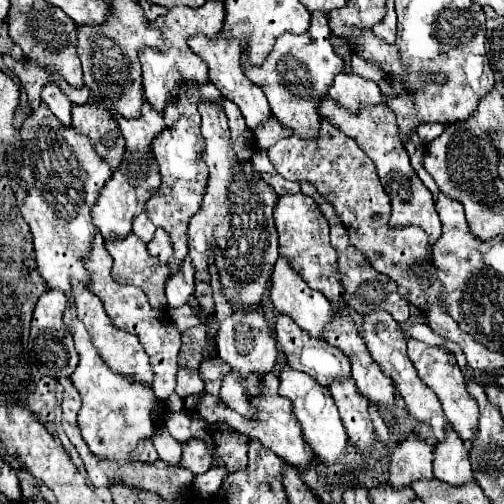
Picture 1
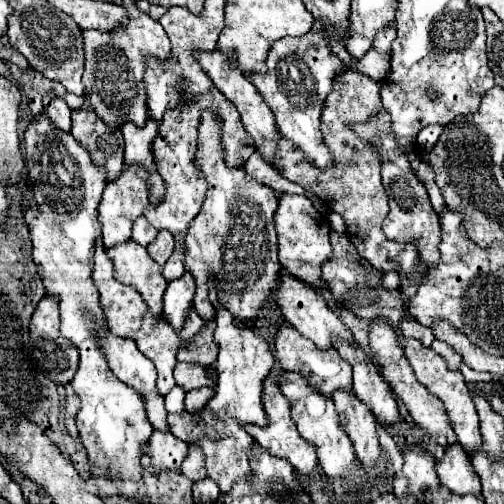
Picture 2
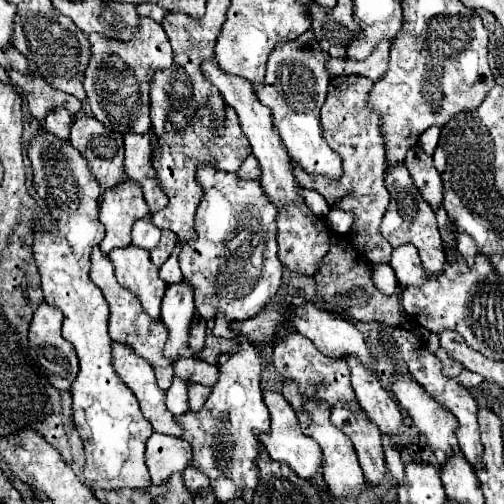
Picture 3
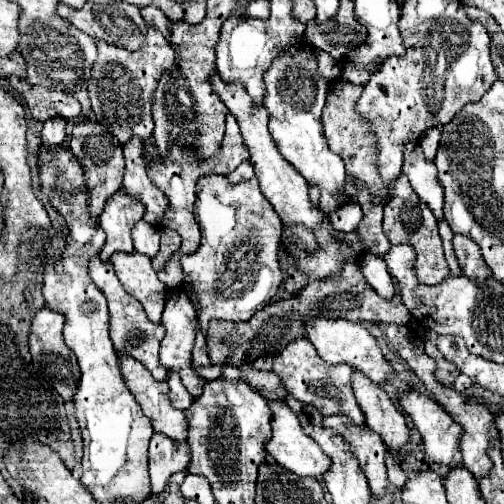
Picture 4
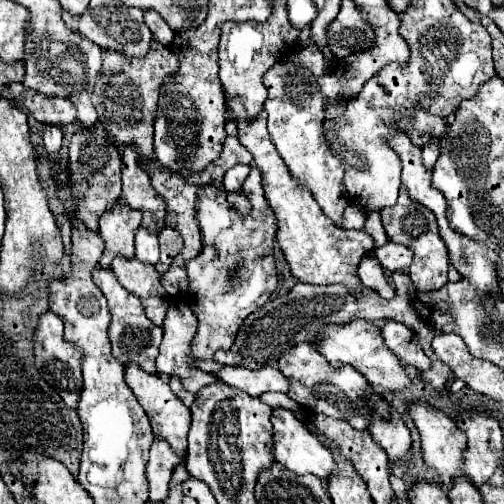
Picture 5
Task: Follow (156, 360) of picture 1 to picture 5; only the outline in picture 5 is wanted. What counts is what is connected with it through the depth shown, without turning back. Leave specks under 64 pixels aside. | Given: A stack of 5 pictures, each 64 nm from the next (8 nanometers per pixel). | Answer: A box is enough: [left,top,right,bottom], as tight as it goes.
[92,268,162,374]

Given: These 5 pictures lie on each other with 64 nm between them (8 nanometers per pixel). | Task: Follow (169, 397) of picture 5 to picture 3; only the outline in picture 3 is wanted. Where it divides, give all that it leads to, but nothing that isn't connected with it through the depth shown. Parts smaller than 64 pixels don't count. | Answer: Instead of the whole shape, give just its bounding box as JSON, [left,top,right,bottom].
[112,342,182,438]

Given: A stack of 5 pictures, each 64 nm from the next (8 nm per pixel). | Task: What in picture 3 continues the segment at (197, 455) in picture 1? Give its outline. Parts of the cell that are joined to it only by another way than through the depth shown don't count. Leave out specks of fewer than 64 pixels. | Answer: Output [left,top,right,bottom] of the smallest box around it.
[182,466,210,496]

